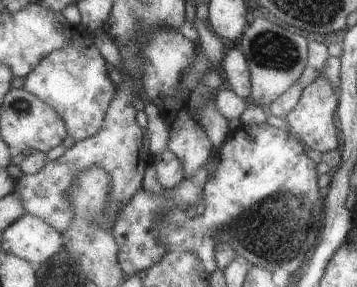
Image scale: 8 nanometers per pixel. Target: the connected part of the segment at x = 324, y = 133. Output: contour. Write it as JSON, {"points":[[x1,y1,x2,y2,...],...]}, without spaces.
{"points":[[319,72,318,76,301,90,294,109,283,116,285,122,290,125,289,133,295,135,305,149,317,150,322,154,337,149,337,145,340,144,341,140,335,129,335,123,333,123,333,113,338,104,337,91,338,89,331,87,327,78]]}

